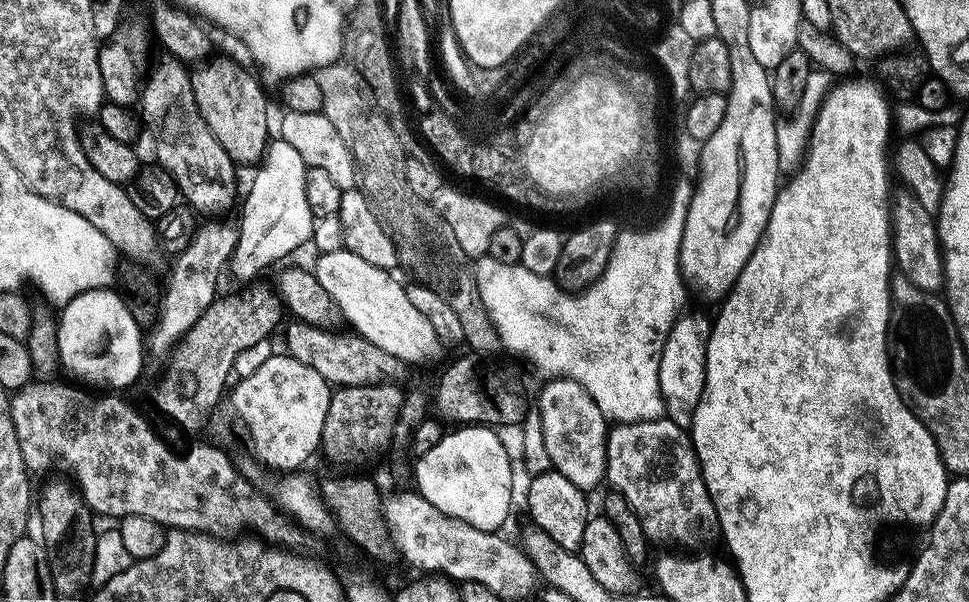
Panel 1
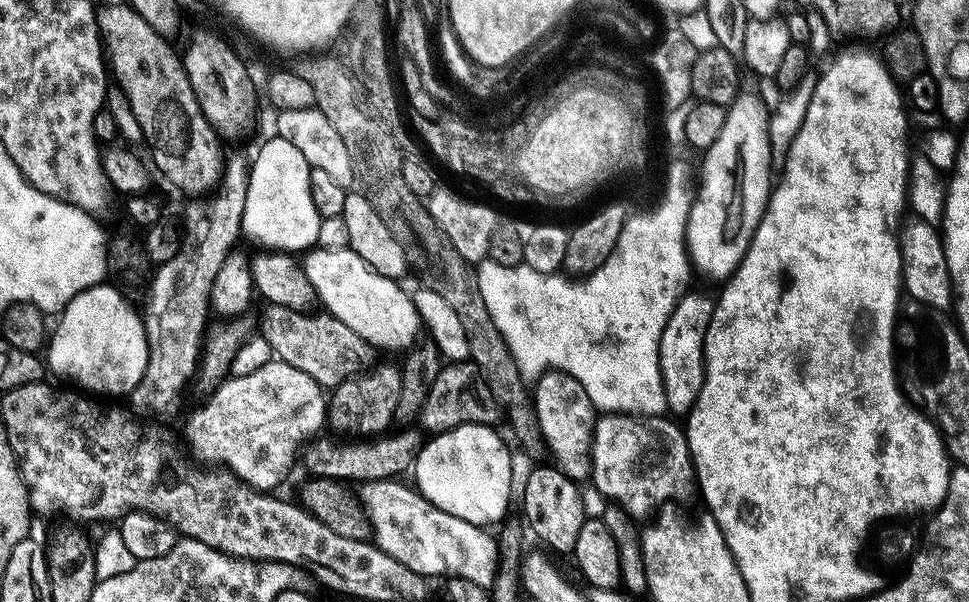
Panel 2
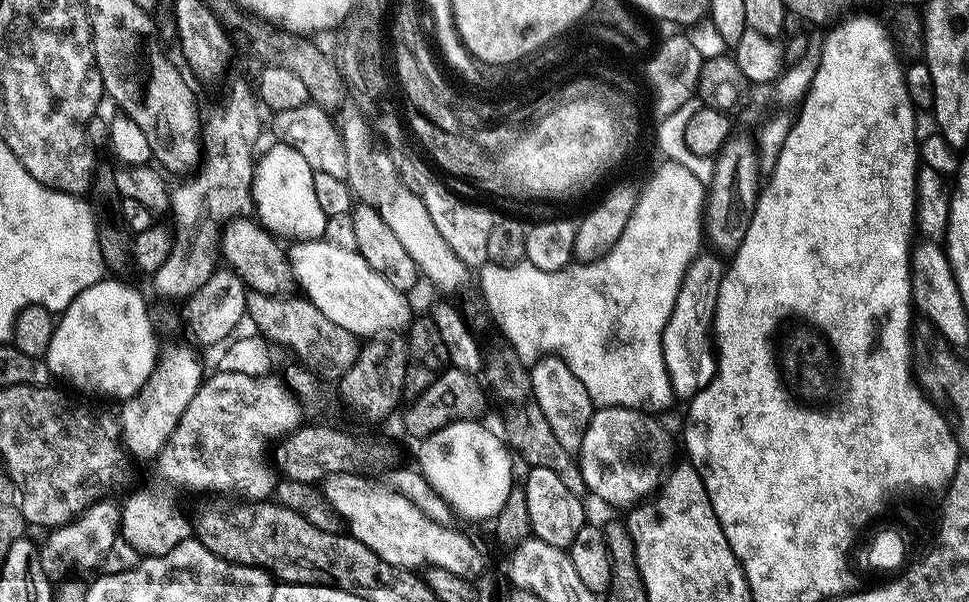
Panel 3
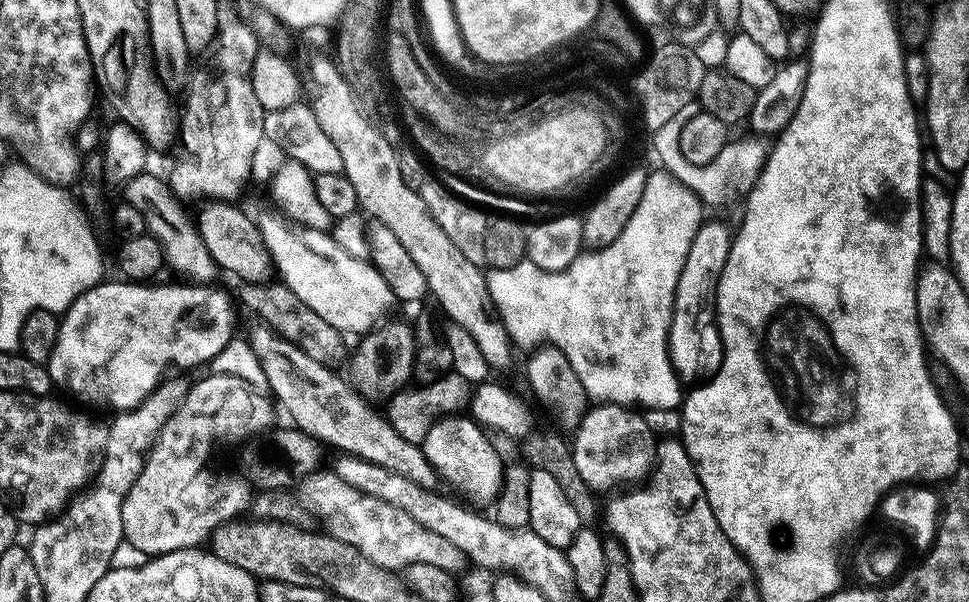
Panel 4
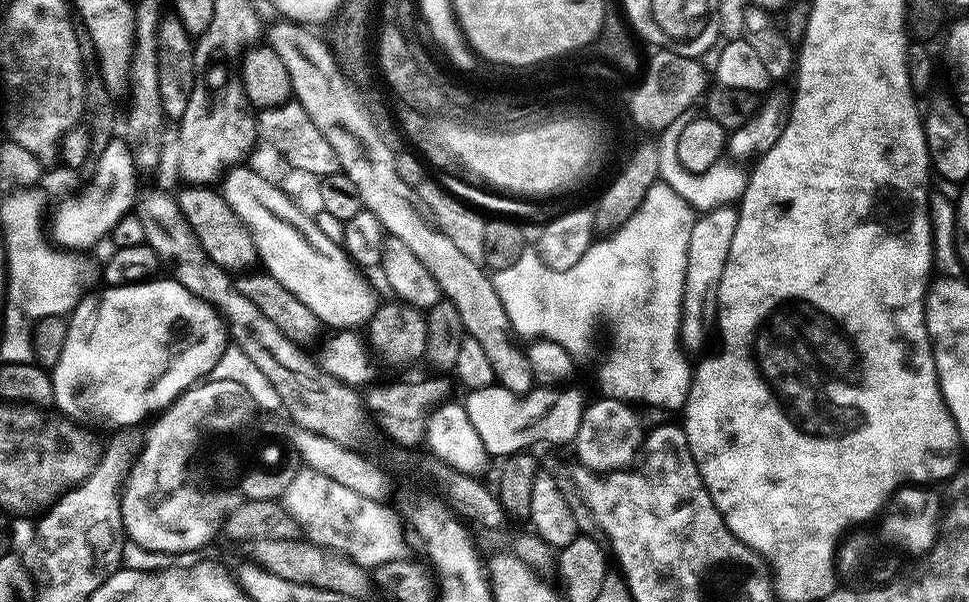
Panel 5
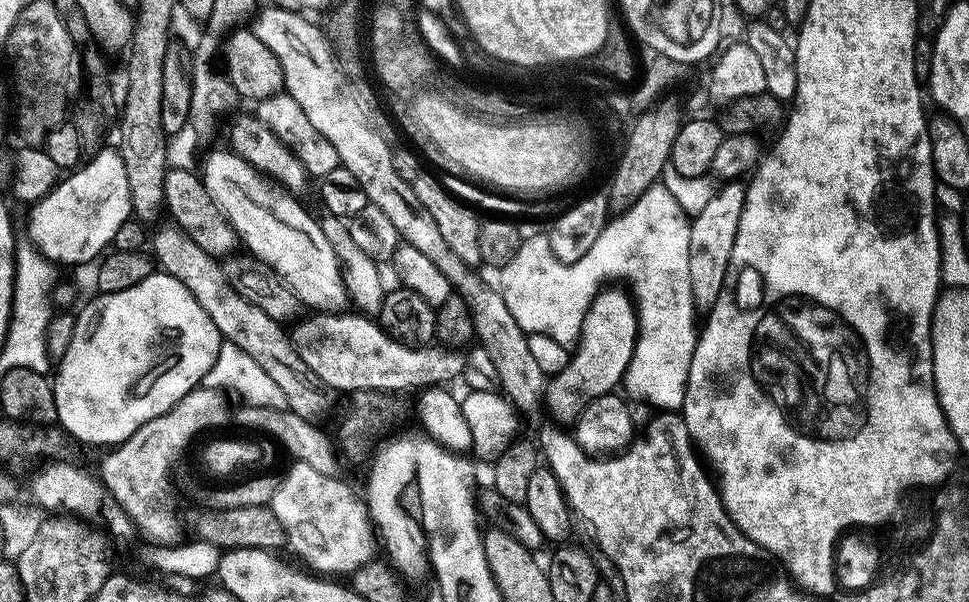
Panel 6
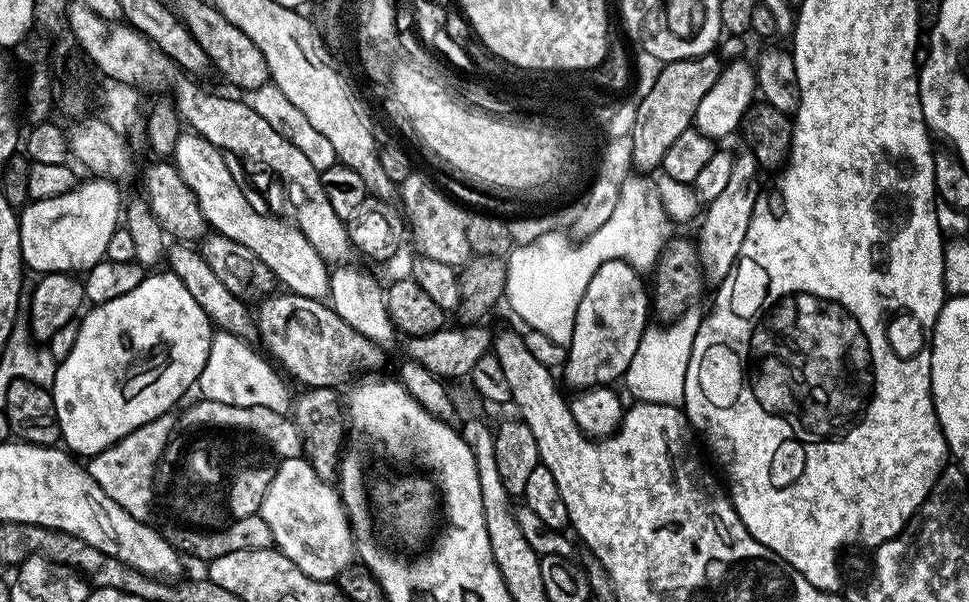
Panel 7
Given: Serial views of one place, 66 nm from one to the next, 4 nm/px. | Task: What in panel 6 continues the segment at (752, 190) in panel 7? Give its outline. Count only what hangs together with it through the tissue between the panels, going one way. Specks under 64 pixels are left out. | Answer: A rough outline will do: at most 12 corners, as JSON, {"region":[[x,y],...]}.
{"region":[[725,183],[691,217],[690,290],[711,312],[746,202]]}

